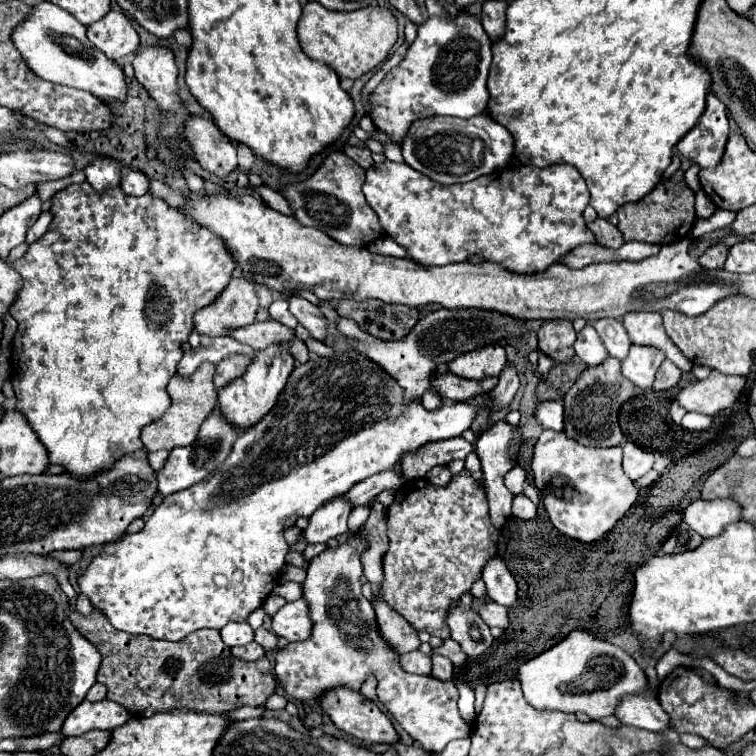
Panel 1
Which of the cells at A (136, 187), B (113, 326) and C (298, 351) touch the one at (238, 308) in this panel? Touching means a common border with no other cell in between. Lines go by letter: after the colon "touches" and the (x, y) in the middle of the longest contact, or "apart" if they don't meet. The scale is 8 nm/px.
A: apart
B: touches (210, 303)
C: apart

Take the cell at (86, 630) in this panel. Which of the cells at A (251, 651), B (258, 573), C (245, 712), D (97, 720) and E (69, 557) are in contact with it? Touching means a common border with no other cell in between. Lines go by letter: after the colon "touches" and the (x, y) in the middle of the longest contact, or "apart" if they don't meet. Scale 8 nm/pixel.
A: touches (244, 659)
B: touches (147, 634)
C: touches (244, 705)
D: touches (120, 706)
E: apart

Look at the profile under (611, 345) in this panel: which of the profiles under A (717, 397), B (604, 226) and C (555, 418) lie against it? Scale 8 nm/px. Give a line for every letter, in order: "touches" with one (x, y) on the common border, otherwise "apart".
A: apart
B: apart
C: apart

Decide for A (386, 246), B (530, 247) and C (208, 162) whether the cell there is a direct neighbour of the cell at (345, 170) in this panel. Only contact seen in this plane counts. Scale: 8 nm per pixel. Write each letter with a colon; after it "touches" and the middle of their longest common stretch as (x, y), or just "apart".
A: touches (375, 240)
B: touches (370, 205)
C: apart

